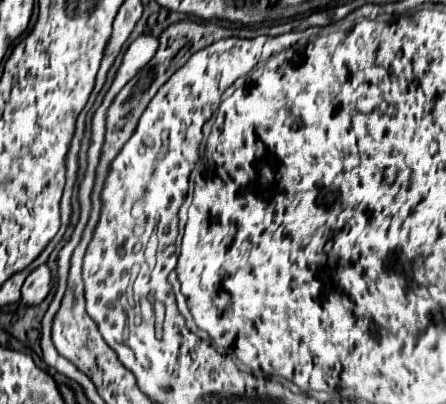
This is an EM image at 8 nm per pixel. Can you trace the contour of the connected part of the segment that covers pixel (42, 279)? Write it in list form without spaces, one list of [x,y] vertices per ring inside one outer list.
[[[43,264],[27,276],[23,290],[21,290],[23,304],[35,306],[35,304],[43,302],[43,298],[49,294],[49,288],[51,288],[51,274],[49,274],[49,268]]]

